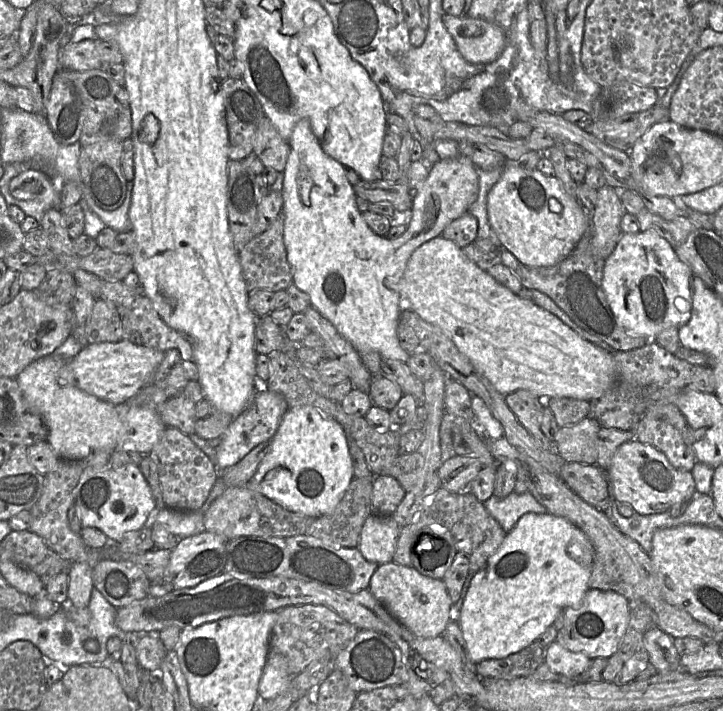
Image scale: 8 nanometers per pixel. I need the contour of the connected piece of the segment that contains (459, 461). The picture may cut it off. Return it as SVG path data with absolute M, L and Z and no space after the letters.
M458 455L445 461L438 470L441 487L462 494L463 490L473 482L484 468L482 462L475 457Z

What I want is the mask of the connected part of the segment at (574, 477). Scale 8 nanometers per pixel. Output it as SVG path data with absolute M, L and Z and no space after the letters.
M564 463L560 478L582 500L609 516L612 501L607 481L597 465Z

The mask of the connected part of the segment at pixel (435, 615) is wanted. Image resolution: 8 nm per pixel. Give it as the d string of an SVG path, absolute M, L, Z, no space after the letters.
M394 562L379 565L368 588L399 623L423 638L441 636L451 620L453 603L444 581L424 576L413 566L402 566Z

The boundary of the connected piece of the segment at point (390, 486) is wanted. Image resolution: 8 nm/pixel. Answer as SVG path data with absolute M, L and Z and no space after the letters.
M387 475L375 476L372 488L372 513L393 515L405 494L406 491L397 479Z

